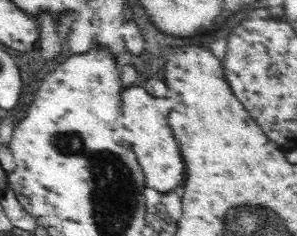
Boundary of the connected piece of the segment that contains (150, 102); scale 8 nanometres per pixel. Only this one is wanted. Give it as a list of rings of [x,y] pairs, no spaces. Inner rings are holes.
[[[135,83],[130,89],[122,91],[122,125],[130,131],[136,133],[144,149],[132,149],[138,163],[142,165],[142,171],[146,175],[146,185],[160,191],[168,193],[176,187],[183,185],[185,179],[185,165],[179,145],[171,127],[165,122],[164,115],[160,113],[156,104],[156,97],[149,94],[140,84]]]

